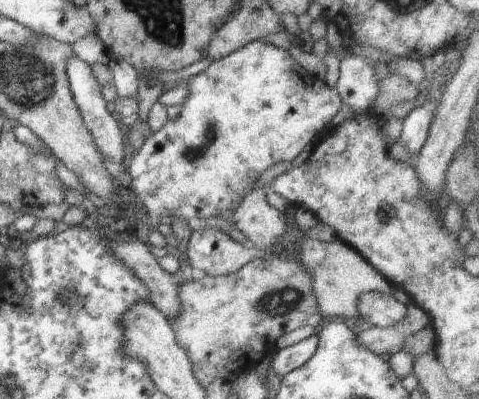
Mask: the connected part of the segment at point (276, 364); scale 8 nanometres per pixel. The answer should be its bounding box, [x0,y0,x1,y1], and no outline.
[271,334,318,377]

